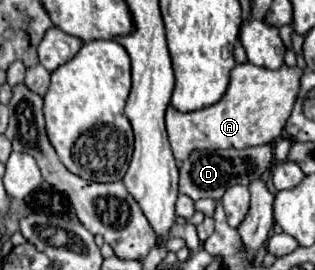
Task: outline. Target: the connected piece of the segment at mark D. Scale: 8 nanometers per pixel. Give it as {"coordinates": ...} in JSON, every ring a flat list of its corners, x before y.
{"coordinates":[[253,146,253,148,243,148,243,150,193,150,187,160,181,162,179,166,179,192,189,196,191,200,199,198,215,198,219,200,231,184,251,184,255,176,261,176,271,164,271,146]]}

